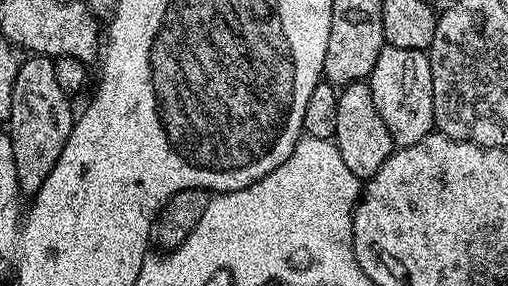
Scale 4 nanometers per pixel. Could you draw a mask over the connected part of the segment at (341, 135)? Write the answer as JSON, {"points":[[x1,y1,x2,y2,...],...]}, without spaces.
{"points":[[368,83,344,85,338,91,339,110,335,113,335,134,333,140,337,145,339,154,343,154,343,163,351,170,351,174,355,174,363,182,377,173,379,166,383,166,383,162,387,162,387,158,395,151,395,145,391,134,387,131,387,126,383,123,383,118,379,118,379,110,375,110,375,98,371,98,371,90]]}

